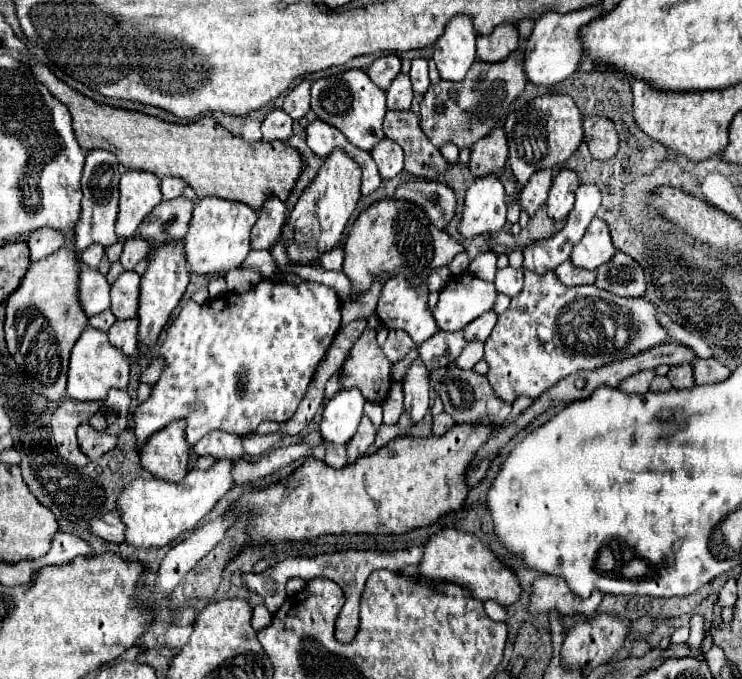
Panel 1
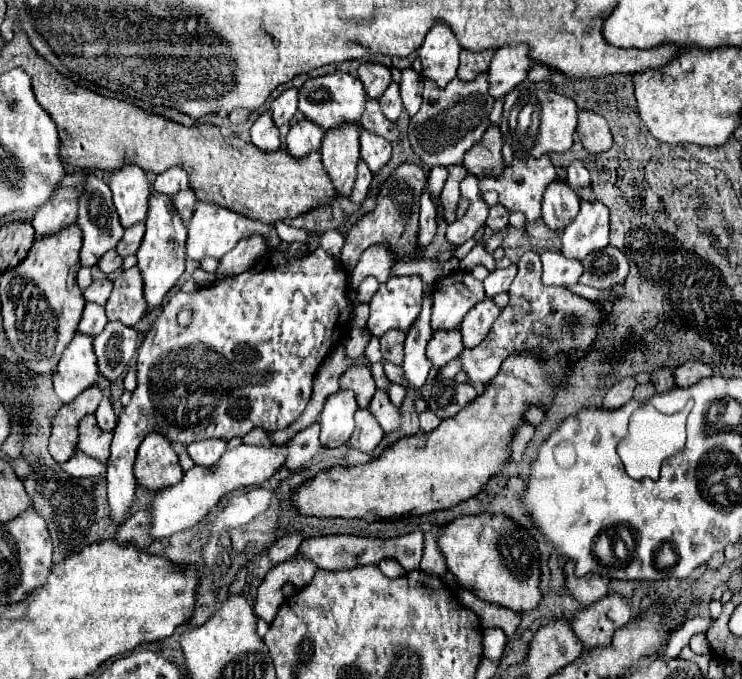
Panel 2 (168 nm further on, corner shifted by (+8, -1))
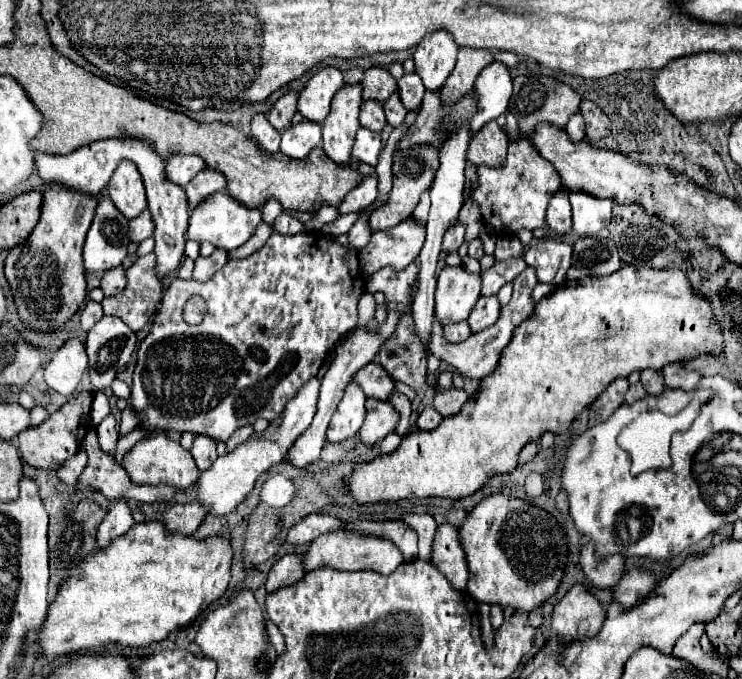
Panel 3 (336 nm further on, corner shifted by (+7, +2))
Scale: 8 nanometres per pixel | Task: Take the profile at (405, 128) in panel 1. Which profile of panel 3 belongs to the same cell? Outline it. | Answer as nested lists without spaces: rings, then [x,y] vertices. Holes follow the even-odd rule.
[[[363,101],[361,103],[361,125],[371,129],[371,131],[383,131],[383,127],[387,125],[385,121],[385,113],[383,113],[383,107],[379,101]]]

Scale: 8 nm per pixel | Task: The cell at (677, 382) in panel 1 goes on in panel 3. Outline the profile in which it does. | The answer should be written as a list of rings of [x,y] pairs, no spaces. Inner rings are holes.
[[[645,369],[645,371],[641,371],[641,377],[639,377],[639,381],[641,381],[641,385],[645,387],[645,391],[647,391],[649,395],[661,395],[661,393],[663,393],[663,389],[665,389],[661,371]]]

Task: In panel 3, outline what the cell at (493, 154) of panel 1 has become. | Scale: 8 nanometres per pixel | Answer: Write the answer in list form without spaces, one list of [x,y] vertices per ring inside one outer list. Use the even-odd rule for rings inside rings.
[[[489,121],[483,129],[471,137],[467,159],[473,165],[499,167],[507,155],[507,133],[497,125],[497,121]]]

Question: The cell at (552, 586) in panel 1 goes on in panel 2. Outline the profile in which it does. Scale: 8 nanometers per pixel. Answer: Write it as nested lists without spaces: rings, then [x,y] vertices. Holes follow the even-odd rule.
[[[568,562],[564,566],[564,576],[566,576],[566,588],[570,590],[572,598],[584,606],[590,606],[598,602],[600,598],[606,596],[608,588],[608,578],[598,576],[598,574],[586,574],[578,578],[574,574],[574,562]]]

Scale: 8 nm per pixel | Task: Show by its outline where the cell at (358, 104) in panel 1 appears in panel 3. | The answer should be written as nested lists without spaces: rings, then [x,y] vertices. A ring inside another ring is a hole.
[[[325,67],[319,73],[315,73],[303,91],[299,93],[297,111],[307,119],[315,123],[323,123],[329,113],[329,103],[333,95],[345,85],[343,75],[335,67]]]

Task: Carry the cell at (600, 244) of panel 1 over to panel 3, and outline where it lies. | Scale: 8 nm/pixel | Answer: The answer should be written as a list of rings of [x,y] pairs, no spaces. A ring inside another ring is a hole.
[[[571,191],[569,201],[573,207],[573,231],[579,235],[599,233],[611,221],[613,203],[607,199],[597,199],[583,191]]]

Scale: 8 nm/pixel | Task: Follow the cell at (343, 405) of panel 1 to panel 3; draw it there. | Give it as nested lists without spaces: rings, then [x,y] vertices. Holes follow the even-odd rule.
[[[353,381],[351,385],[347,385],[345,395],[329,423],[327,429],[327,441],[345,441],[349,437],[355,437],[365,421],[365,401],[367,395],[363,393],[363,389],[359,389],[359,385]]]

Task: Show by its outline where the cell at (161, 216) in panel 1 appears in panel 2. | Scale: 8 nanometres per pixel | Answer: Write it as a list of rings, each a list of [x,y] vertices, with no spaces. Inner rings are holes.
[[[184,190],[184,192],[178,192],[172,196],[172,206],[176,208],[176,212],[180,214],[180,218],[184,222],[190,220],[190,216],[194,212],[194,204],[196,204],[196,196],[192,190]]]

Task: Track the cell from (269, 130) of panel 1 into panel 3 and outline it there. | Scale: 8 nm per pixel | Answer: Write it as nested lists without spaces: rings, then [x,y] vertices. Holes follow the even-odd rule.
[[[255,115],[251,121],[251,137],[261,145],[261,149],[275,153],[279,151],[281,133],[267,121],[265,115]]]

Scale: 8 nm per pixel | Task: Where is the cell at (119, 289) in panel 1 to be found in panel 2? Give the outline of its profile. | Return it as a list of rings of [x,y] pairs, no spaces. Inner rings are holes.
[[[138,268],[124,270],[114,280],[114,290],[106,302],[108,320],[118,320],[122,324],[136,326],[136,322],[148,312],[142,294],[142,276]]]

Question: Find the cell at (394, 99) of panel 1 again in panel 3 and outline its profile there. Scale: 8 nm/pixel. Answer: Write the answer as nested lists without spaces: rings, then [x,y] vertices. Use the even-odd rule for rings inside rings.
[[[393,93],[385,103],[383,103],[383,109],[385,109],[385,117],[387,117],[387,123],[391,127],[399,127],[407,115],[407,109],[403,107],[401,99],[399,99],[399,93]]]

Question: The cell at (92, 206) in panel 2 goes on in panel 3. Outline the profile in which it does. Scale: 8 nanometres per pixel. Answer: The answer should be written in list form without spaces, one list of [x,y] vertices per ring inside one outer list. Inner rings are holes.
[[[101,195],[95,219],[83,247],[87,271],[109,271],[127,257],[127,219],[111,205],[111,199]]]

